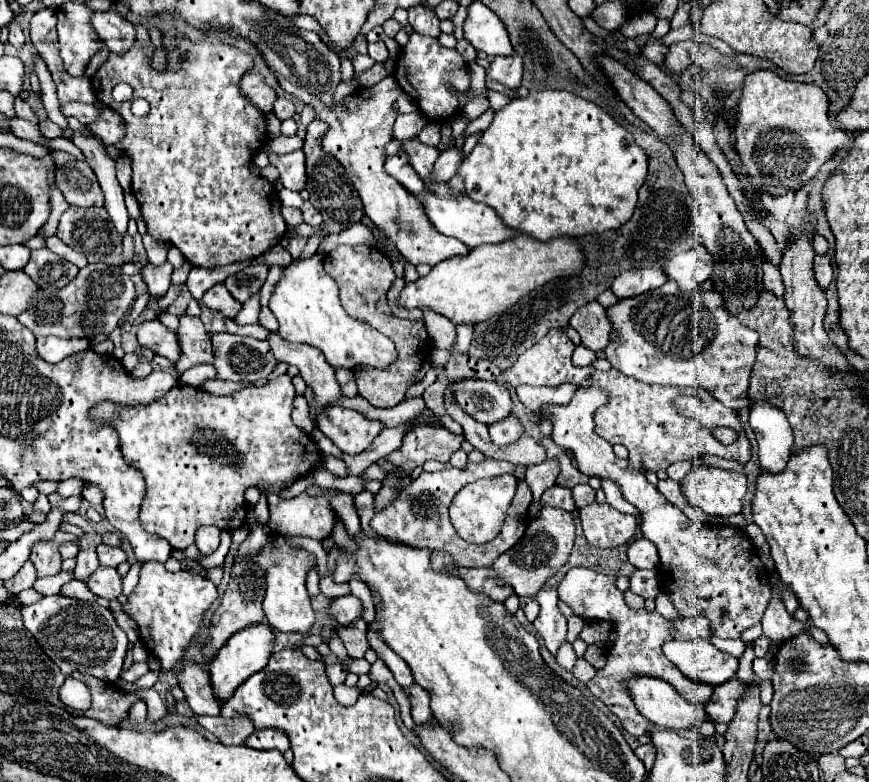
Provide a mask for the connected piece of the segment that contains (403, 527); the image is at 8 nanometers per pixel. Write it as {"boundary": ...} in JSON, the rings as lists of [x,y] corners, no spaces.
{"boundary":[[[485,459],[483,463],[467,463],[467,469],[455,469],[453,467],[453,469],[443,469],[437,473],[425,473],[423,471],[417,479],[411,481],[411,485],[407,485],[405,489],[399,491],[399,497],[387,509],[375,513],[375,517],[371,519],[371,529],[389,541],[407,543],[411,547],[427,547],[431,551],[433,549],[445,551],[453,557],[453,561],[459,567],[489,567],[489,565],[493,565],[493,559],[497,559],[501,553],[511,549],[523,537],[523,531],[527,529],[527,523],[529,523],[527,507],[531,503],[531,489],[527,487],[525,481],[517,479],[517,493],[515,493],[515,497],[507,509],[503,529],[495,537],[495,541],[489,541],[485,545],[467,543],[457,535],[455,527],[449,521],[449,503],[465,485],[469,485],[477,479],[499,477],[505,473],[513,475],[513,471],[515,471],[515,467],[511,463],[493,461],[493,459]]]}

